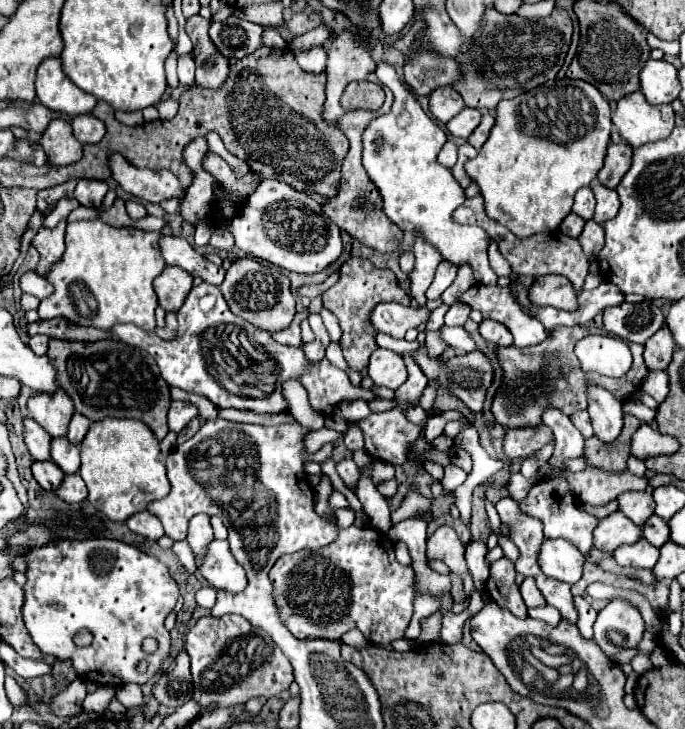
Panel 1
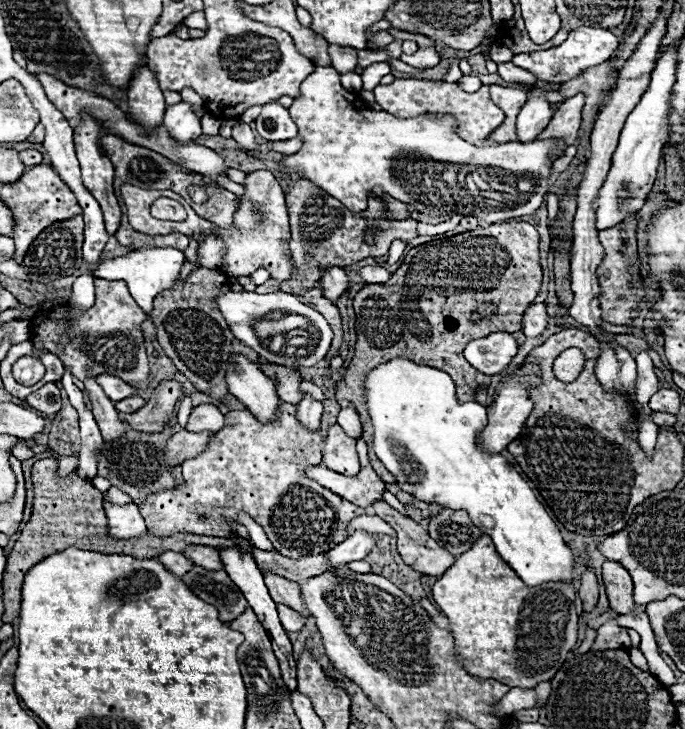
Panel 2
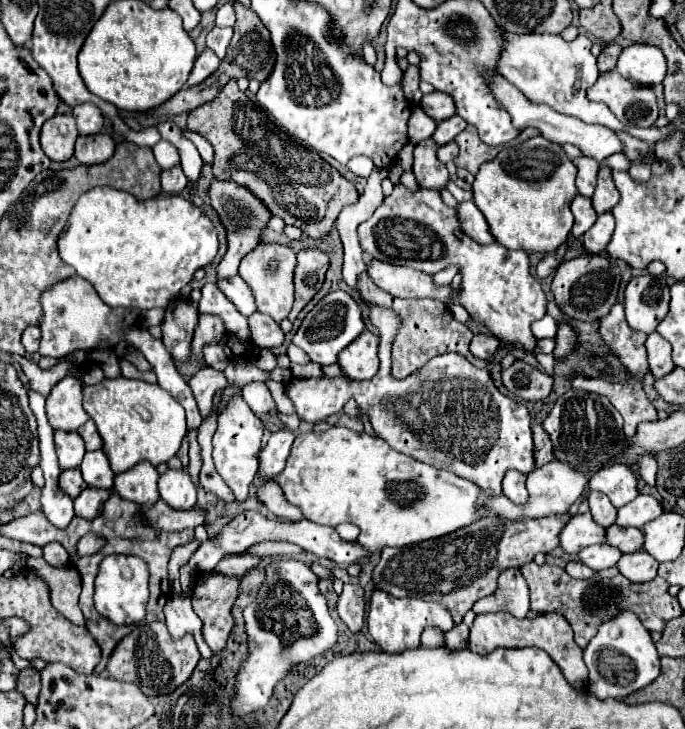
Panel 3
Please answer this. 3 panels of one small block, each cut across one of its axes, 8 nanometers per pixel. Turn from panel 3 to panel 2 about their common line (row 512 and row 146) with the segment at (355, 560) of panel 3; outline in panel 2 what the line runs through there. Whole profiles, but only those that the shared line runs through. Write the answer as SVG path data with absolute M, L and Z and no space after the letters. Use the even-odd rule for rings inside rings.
M238 124L232 128L232 138L248 152L254 152L254 150L260 150L260 144L256 142L254 138L254 132L250 130L248 124Z

